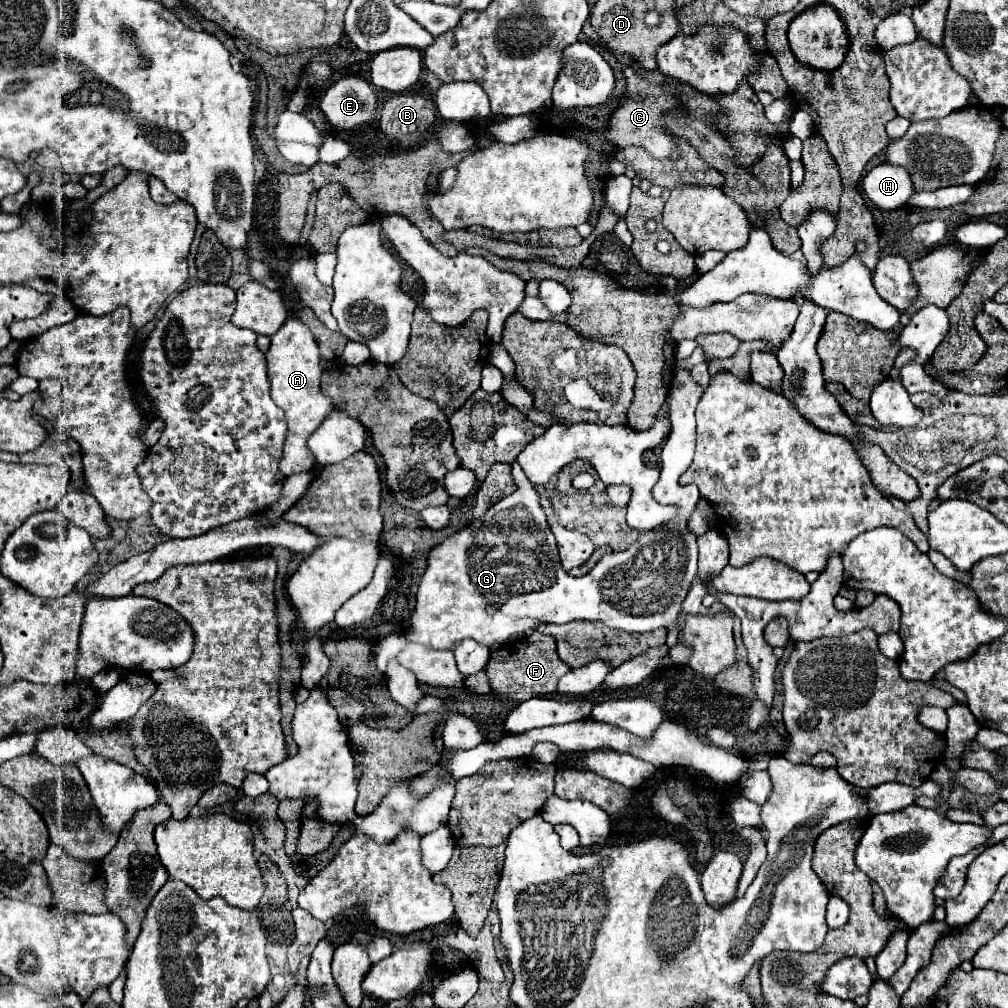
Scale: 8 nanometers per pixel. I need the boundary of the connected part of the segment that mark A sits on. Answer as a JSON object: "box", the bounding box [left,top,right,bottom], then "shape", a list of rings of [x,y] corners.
{"box":[265,317,335,477],"shape":[[[289,317],[283,323],[283,327],[275,335],[271,335],[271,347],[265,353],[265,357],[267,357],[267,377],[271,379],[271,399],[275,401],[277,407],[285,411],[287,421],[287,437],[279,459],[279,471],[283,473],[283,477],[313,471],[315,457],[307,447],[307,439],[321,425],[325,415],[329,415],[335,409],[331,399],[319,387],[323,369],[317,343],[311,331],[297,317]]]}

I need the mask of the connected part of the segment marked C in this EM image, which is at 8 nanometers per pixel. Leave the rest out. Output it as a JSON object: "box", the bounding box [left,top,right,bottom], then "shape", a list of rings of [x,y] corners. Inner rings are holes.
{"box":[605,67,677,159],"shape":[[[623,67],[623,77],[625,77],[625,91],[619,99],[617,109],[609,117],[609,123],[605,129],[605,139],[621,149],[627,145],[639,145],[639,147],[645,147],[653,157],[667,159],[671,155],[673,141],[671,141],[671,135],[667,135],[663,115],[669,109],[677,107],[677,101],[673,97],[673,89],[667,91],[663,87],[645,83],[645,79],[639,77],[631,67]]]}

